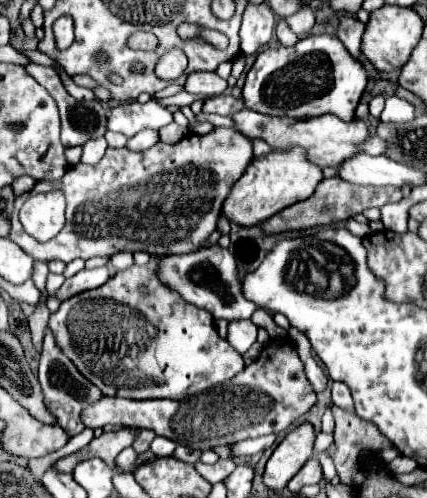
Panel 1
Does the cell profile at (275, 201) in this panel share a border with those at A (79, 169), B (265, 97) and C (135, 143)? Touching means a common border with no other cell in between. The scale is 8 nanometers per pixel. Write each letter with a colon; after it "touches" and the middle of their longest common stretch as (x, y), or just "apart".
A: touches (233, 185)
B: apart
C: apart

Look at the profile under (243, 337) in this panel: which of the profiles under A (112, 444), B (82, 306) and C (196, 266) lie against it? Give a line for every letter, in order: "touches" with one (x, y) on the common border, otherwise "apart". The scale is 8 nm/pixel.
A: apart
B: touches (234, 348)
C: touches (239, 319)

